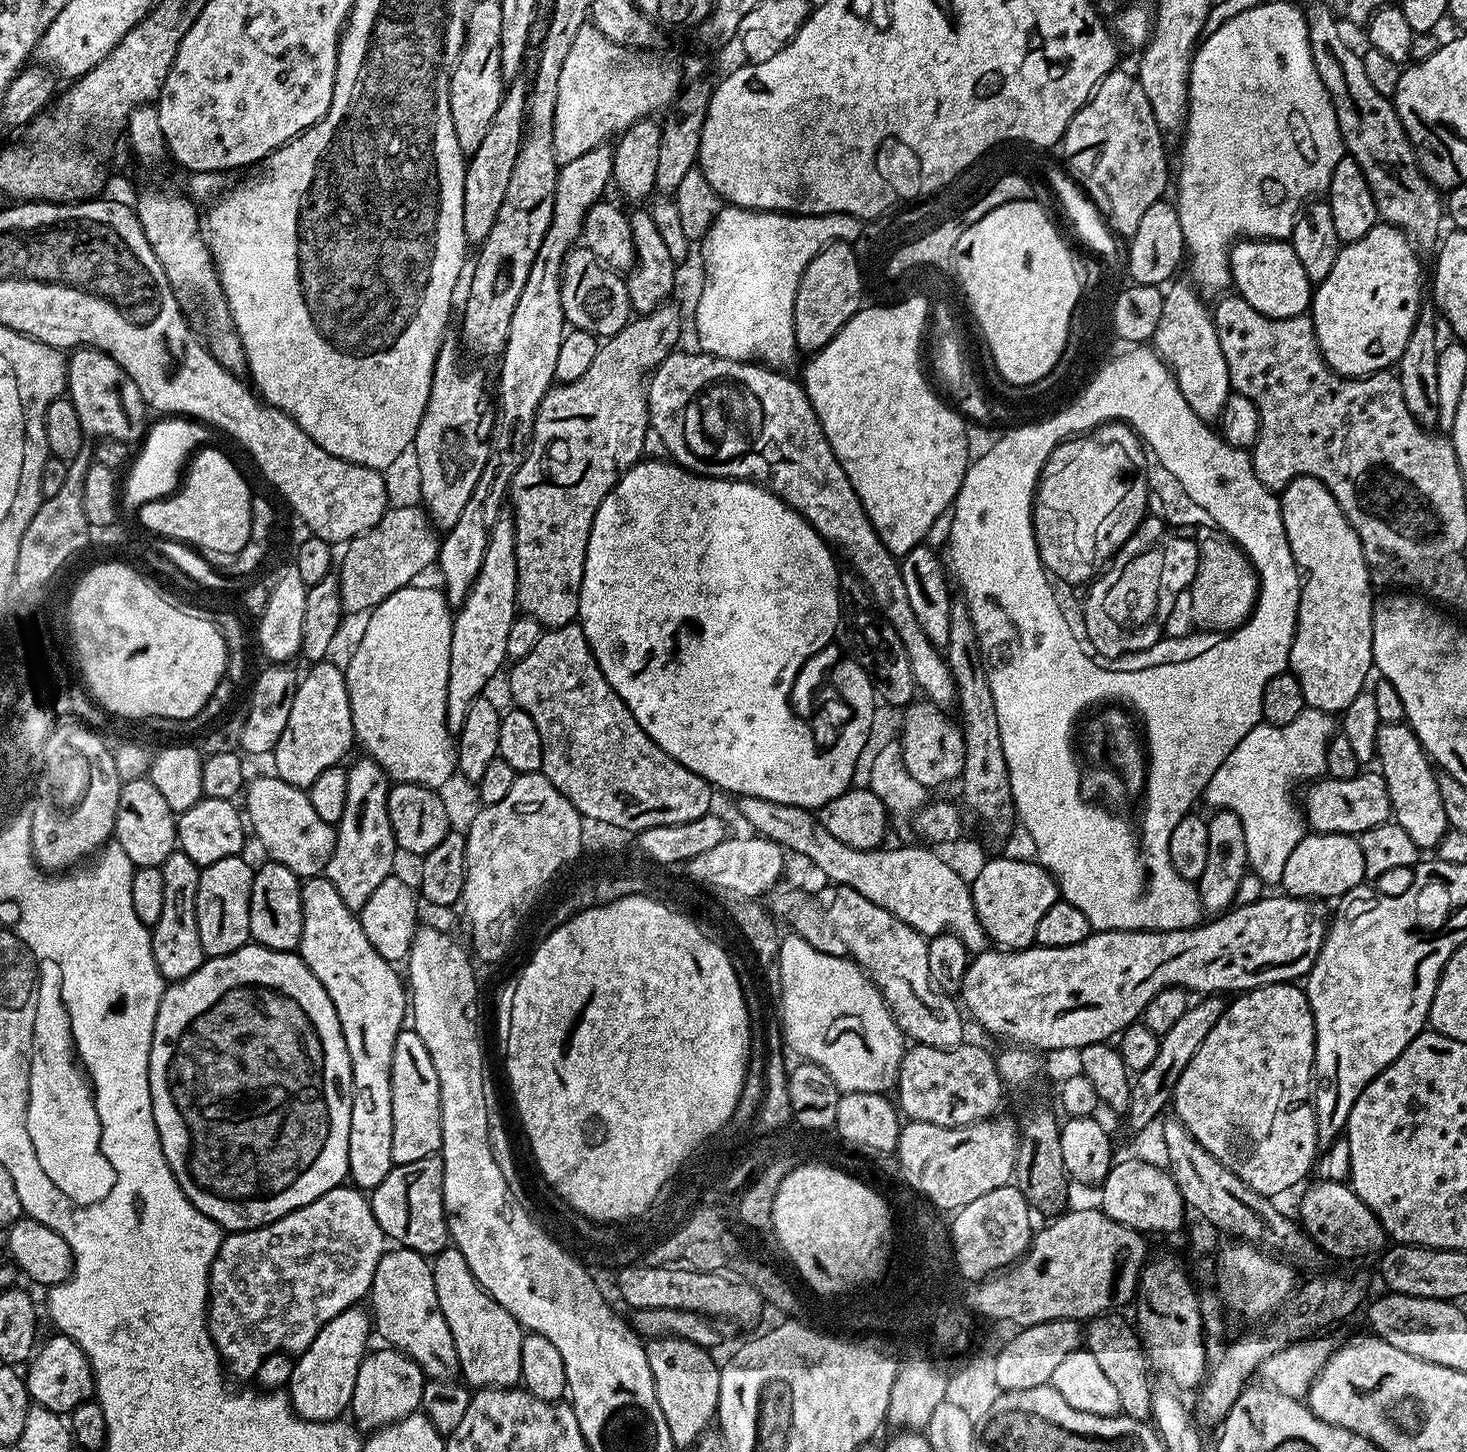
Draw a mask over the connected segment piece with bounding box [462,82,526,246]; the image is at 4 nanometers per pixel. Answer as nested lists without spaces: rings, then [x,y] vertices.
[[[520,82],[507,85],[505,94],[500,100],[498,114],[482,138],[482,146],[474,150],[464,169],[464,201],[462,202],[462,226],[464,239],[469,245],[479,246],[490,234],[494,218],[498,218],[498,206],[506,198],[506,186],[510,186],[510,174],[514,171],[514,162],[518,158],[520,141],[524,139],[526,127],[526,88]]]

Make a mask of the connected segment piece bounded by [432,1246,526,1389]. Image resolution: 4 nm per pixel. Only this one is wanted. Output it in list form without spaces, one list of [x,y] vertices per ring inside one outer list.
[[[449,1246],[436,1253],[432,1264],[434,1274],[434,1290],[438,1294],[438,1306],[442,1310],[442,1318],[446,1318],[446,1326],[450,1326],[450,1334],[454,1338],[454,1350],[460,1363],[459,1375],[469,1380],[472,1386],[491,1386],[511,1389],[521,1383],[520,1367],[522,1366],[522,1342],[526,1335],[509,1312],[480,1285],[478,1278],[470,1270],[466,1258],[455,1246]]]

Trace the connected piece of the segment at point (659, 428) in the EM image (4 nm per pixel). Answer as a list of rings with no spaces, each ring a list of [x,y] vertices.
[[[703,350],[680,351],[672,351],[656,367],[646,384],[648,423],[651,431],[658,434],[663,451],[668,451],[672,455],[669,457],[689,472],[697,472],[700,476],[718,476],[721,480],[747,480],[767,488],[791,506],[872,591],[872,600],[877,608],[875,611],[891,626],[894,634],[898,634],[898,642],[902,642],[902,650],[906,650],[906,658],[910,658],[910,670],[916,679],[917,689],[922,694],[924,692],[931,703],[941,706],[948,706],[951,701],[953,703],[957,697],[956,682],[947,659],[941,649],[933,646],[922,626],[918,626],[918,618],[914,618],[914,609],[910,607],[910,597],[906,595],[906,582],[902,582],[897,557],[886,550],[858,494],[854,494],[854,486],[850,486],[850,478],[846,478],[846,470],[842,470],[822,430],[803,383],[796,381],[795,384],[788,374],[759,362],[727,360],[721,356],[710,356]]]

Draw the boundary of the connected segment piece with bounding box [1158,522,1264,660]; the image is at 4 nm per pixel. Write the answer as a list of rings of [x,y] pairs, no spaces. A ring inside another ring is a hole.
[[[1158,522],[1162,540],[1170,540],[1166,548],[1188,548],[1196,554],[1194,574],[1184,584],[1188,588],[1188,626],[1198,638],[1198,660],[1204,652],[1220,648],[1224,640],[1232,640],[1236,632],[1244,632],[1256,612],[1260,612],[1260,596],[1264,596],[1264,572],[1256,564],[1256,556],[1232,536],[1224,525],[1206,522]]]

